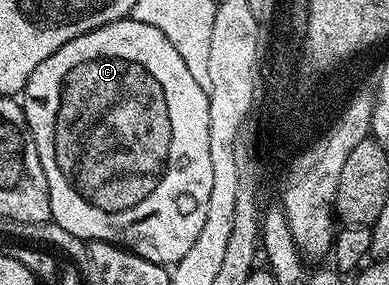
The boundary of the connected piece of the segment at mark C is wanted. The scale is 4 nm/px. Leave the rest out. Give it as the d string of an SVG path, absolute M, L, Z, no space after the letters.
M125 18L115 20L112 24L103 24L66 42L66 46L54 50L54 54L50 54L50 58L46 58L46 62L34 70L22 93L22 107L30 134L38 146L38 158L42 162L50 194L52 220L58 226L85 242L105 240L108 244L118 244L150 262L165 266L175 266L184 257L186 250L194 246L194 238L198 238L202 222L206 222L206 205L210 203L210 189L214 183L210 166L210 106L207 92L198 86L198 82L194 82L190 70L186 70L186 62L182 62L182 54L170 46L170 38L166 38L162 30L146 26L146 22Z

